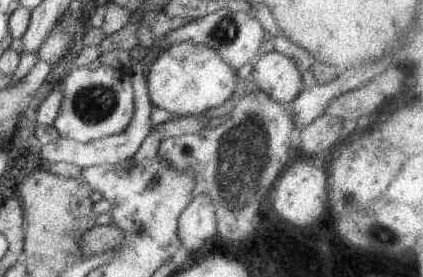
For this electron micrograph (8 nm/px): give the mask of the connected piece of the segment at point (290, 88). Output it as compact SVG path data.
M281 52L261 55L254 62L251 78L263 92L283 105L291 104L305 89L299 64Z

